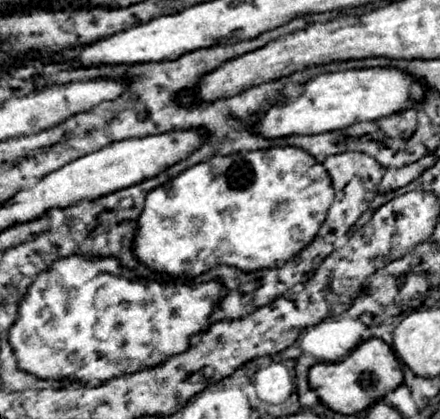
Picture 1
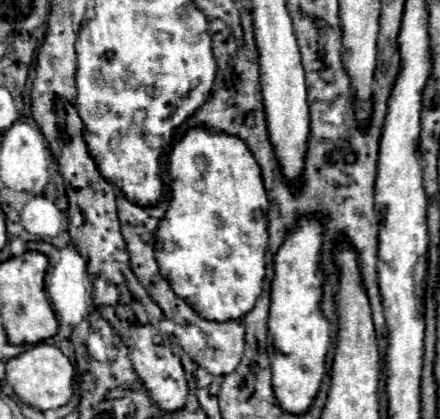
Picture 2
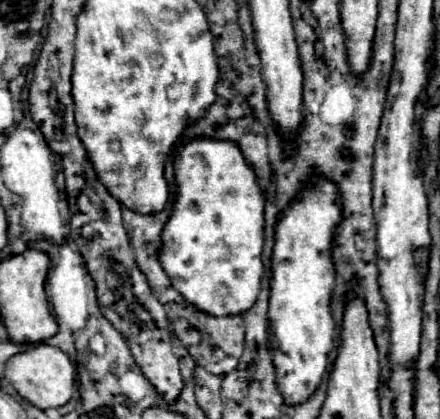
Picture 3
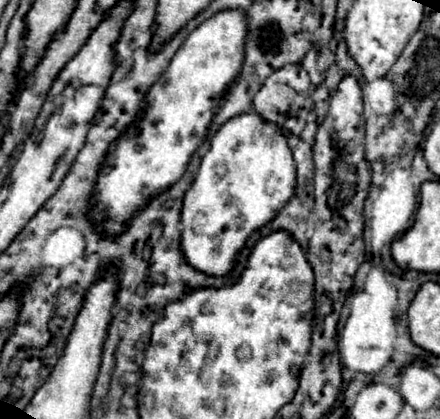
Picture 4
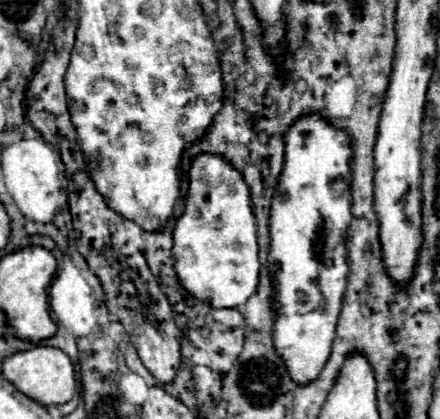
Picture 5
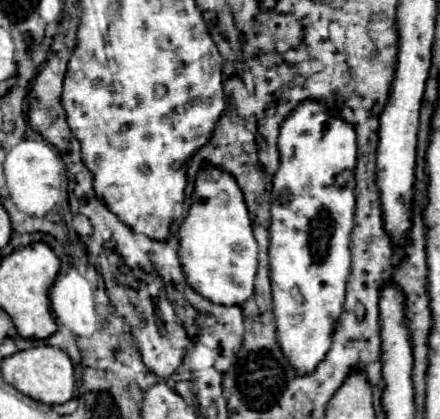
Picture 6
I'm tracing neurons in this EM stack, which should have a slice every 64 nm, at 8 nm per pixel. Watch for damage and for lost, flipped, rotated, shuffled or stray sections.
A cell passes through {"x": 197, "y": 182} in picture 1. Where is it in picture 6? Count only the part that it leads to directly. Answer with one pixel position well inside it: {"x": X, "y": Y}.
{"x": 217, "y": 247}

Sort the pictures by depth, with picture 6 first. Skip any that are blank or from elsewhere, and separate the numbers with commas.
6, 5, 4, 3, 2, 1

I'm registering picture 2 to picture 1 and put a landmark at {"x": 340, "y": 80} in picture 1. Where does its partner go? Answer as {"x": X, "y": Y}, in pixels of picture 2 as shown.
{"x": 316, "y": 358}

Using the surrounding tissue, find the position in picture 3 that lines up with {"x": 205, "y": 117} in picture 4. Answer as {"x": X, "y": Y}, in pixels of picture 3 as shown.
{"x": 278, "y": 283}

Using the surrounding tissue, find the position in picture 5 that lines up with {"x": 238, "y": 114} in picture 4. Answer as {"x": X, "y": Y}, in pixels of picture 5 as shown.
{"x": 251, "y": 302}

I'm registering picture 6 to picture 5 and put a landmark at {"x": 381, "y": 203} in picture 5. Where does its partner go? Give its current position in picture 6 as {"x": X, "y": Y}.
{"x": 381, "y": 203}

